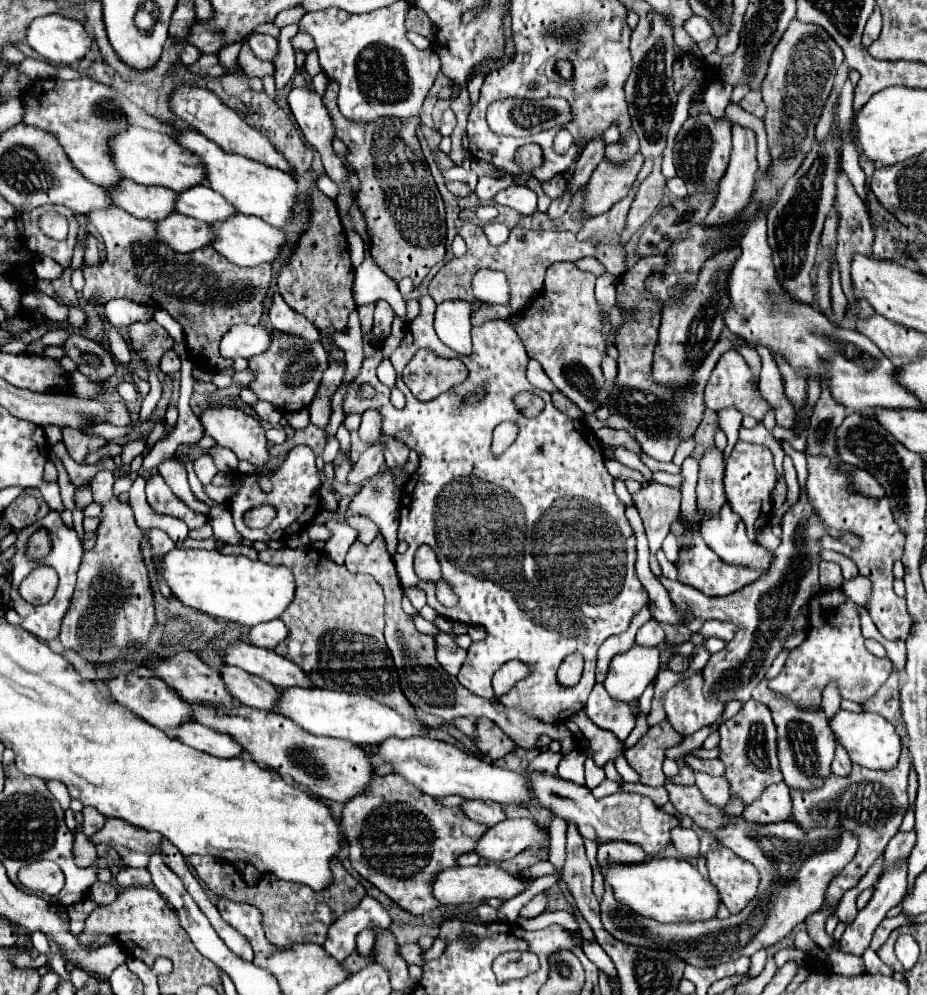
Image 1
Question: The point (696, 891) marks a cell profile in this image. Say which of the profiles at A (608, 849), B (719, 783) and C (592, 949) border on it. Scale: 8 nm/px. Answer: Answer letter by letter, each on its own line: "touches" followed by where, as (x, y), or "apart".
A: touches (622, 862)
B: apart
C: apart

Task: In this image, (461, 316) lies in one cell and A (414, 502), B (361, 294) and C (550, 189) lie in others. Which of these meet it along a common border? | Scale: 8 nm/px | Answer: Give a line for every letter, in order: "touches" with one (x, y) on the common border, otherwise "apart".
A: touches (445, 342)
B: apart
C: apart

